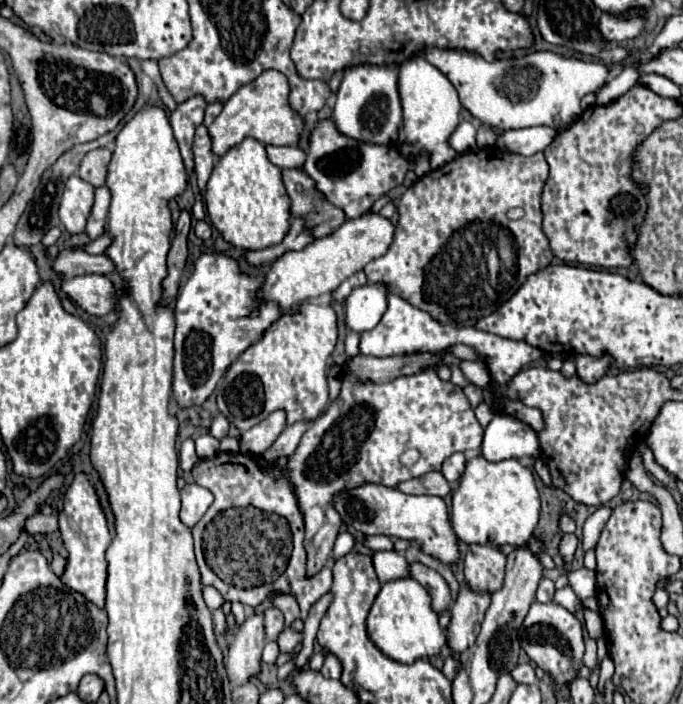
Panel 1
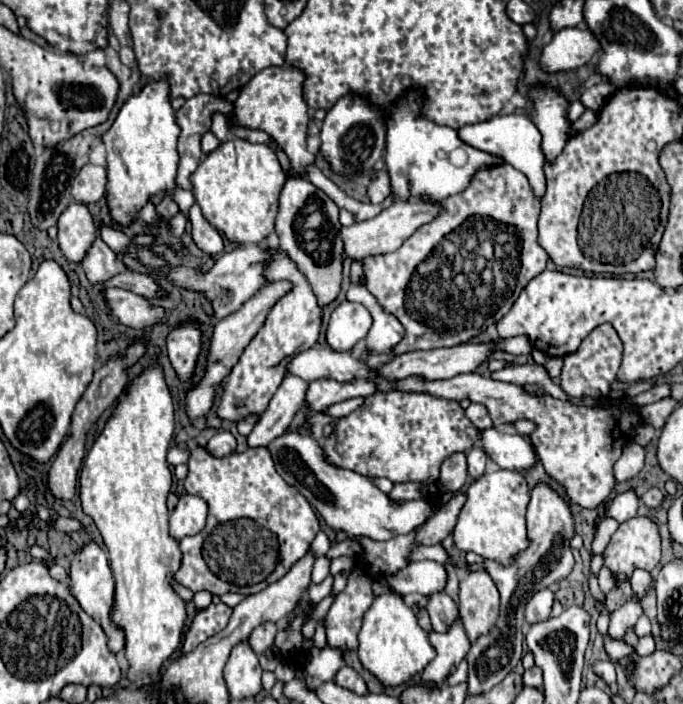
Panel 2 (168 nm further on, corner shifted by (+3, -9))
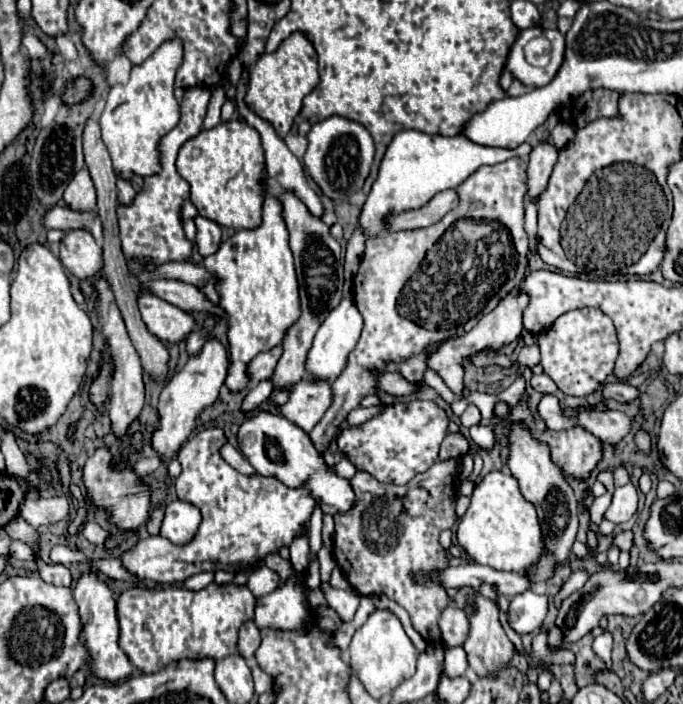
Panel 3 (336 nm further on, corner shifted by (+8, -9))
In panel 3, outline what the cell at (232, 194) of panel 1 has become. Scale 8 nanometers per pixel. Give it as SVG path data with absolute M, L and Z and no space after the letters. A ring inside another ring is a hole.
M230 119L226 123L220 121L212 129L202 129L180 147L176 169L190 183L190 199L202 217L232 229L256 227L256 223L260 223L260 203L264 201L264 195L260 195L264 149L254 127L240 119Z

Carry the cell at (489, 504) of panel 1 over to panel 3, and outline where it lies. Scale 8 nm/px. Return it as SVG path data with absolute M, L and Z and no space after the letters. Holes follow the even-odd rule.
M502 471L488 473L476 485L470 507L460 519L456 537L476 563L496 571L528 571L530 567L536 567L544 555L542 527L536 509L522 497L516 479Z

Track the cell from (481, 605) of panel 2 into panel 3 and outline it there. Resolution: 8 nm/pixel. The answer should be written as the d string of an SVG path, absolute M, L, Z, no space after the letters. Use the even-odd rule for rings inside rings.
M474 595L474 597L468 597L464 611L470 619L470 635L464 643L464 651L468 653L470 667L476 671L478 677L490 677L490 675L496 675L498 671L506 669L512 661L514 647L512 647L510 639L506 637L506 631L502 629L502 623L498 619L498 607L484 595Z

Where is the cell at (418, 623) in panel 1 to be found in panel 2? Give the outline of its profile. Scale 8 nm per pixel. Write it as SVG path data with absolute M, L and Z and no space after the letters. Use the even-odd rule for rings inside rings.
M387 591L375 597L369 611L363 615L363 625L359 631L357 655L365 669L377 675L385 685L397 687L411 681L425 665L435 657L435 649L429 643L427 633L419 627L413 609L405 603L403 595Z

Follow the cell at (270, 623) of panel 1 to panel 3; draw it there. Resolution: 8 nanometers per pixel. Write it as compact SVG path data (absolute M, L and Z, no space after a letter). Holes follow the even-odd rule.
M252 621L244 623L240 627L240 631L238 631L238 653L244 659L250 659L250 657L254 657L254 651L256 651L258 645L260 645L260 631L258 631L258 627Z

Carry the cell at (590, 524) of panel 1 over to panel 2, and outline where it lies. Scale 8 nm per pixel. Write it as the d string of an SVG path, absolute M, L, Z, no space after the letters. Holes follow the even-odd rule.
M627 491L627 493L617 495L611 501L605 517L611 517L611 519L615 519L618 523L623 523L627 519L631 519L633 515L637 515L637 507L639 507L639 499L635 497L633 491Z

